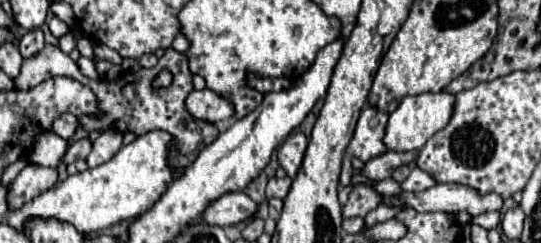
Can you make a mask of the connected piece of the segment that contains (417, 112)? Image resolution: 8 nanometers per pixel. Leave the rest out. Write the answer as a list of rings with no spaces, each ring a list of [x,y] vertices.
[[[446,90],[442,92],[424,92],[424,94],[416,94],[416,96],[406,96],[400,106],[390,114],[388,126],[386,126],[386,136],[384,136],[384,144],[388,150],[394,152],[408,152],[408,150],[420,150],[428,138],[432,138],[438,130],[442,130],[454,110],[454,96]]]

